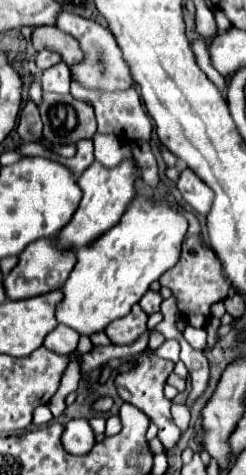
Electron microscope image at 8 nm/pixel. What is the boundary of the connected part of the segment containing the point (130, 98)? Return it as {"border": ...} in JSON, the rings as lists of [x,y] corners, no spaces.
{"border":[[[71,81],[71,95],[75,99],[81,99],[93,105],[97,123],[99,123],[99,129],[97,129],[99,133],[113,133],[117,137],[127,137],[127,139],[149,139],[153,125],[151,125],[147,111],[141,105],[139,93],[133,87],[125,91],[115,91],[115,93],[101,93],[101,91],[81,87],[77,81]]]}

